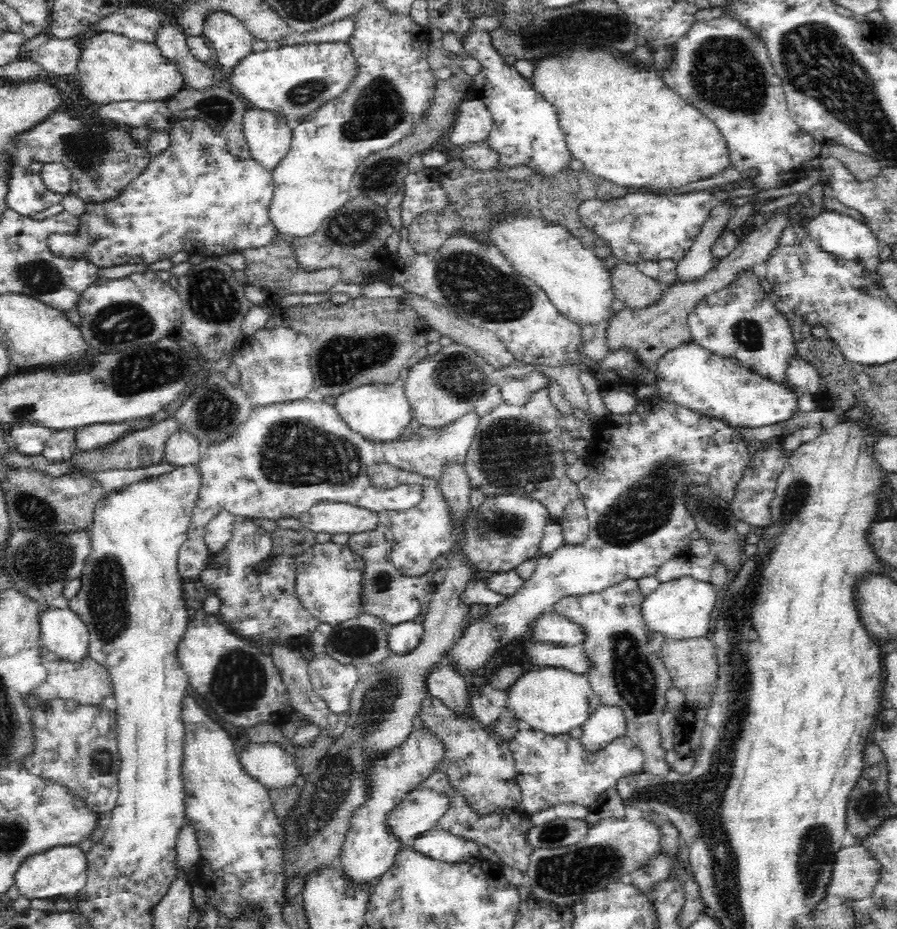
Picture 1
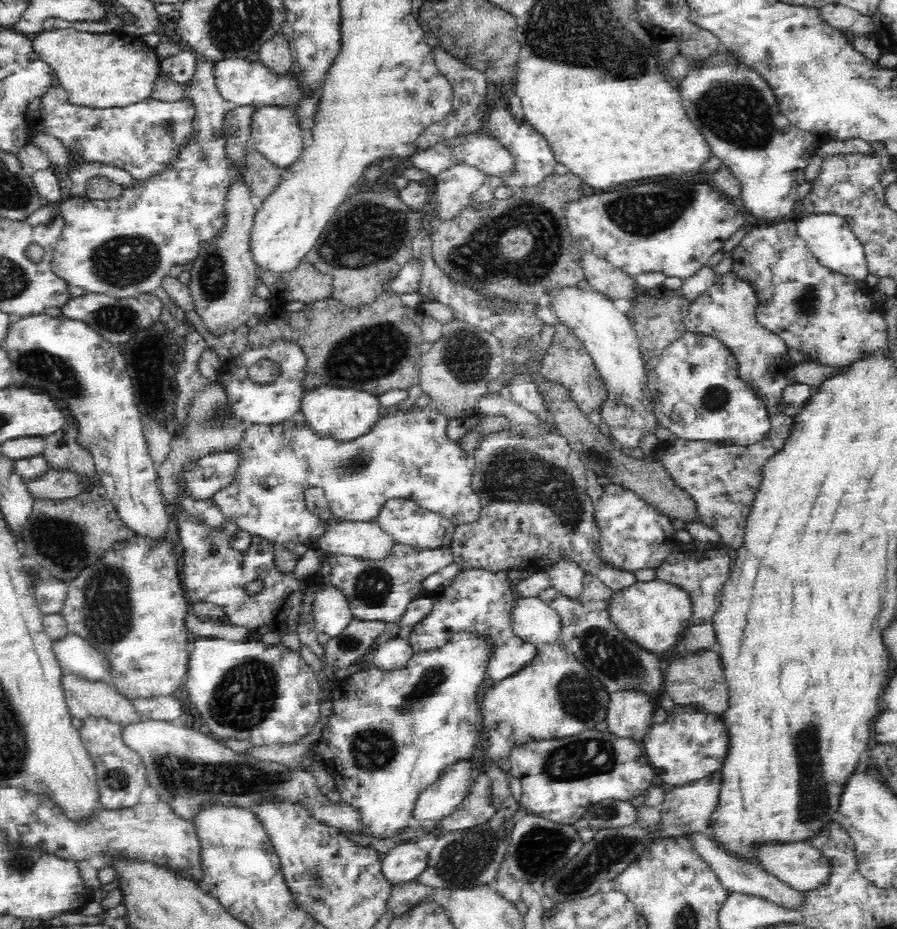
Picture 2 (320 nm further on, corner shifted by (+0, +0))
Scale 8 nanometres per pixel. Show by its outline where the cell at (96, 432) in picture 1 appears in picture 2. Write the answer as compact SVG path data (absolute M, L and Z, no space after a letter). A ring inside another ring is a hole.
M75 424L67 425L45 439L46 449L43 454L48 458L50 468L74 470L86 477L96 475L93 453L89 447L78 442Z

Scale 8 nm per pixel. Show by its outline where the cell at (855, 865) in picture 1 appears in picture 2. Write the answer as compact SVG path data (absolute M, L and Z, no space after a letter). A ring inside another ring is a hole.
M809 840L794 842L784 846L758 846L757 852L761 861L760 866L764 867L769 874L776 876L800 893L806 894L822 889L824 885L830 883L834 873L830 857L826 857L824 851L812 845Z

